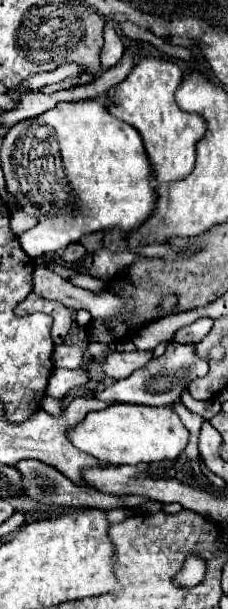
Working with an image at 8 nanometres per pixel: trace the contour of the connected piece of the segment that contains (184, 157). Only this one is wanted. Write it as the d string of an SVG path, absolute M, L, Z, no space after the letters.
M141 56L131 74L107 92L107 110L115 118L135 126L141 134L157 182L173 182L191 174L197 156L195 146L207 132L205 120L199 114L183 112L175 102L175 90L181 86L183 76L179 64L173 60Z

